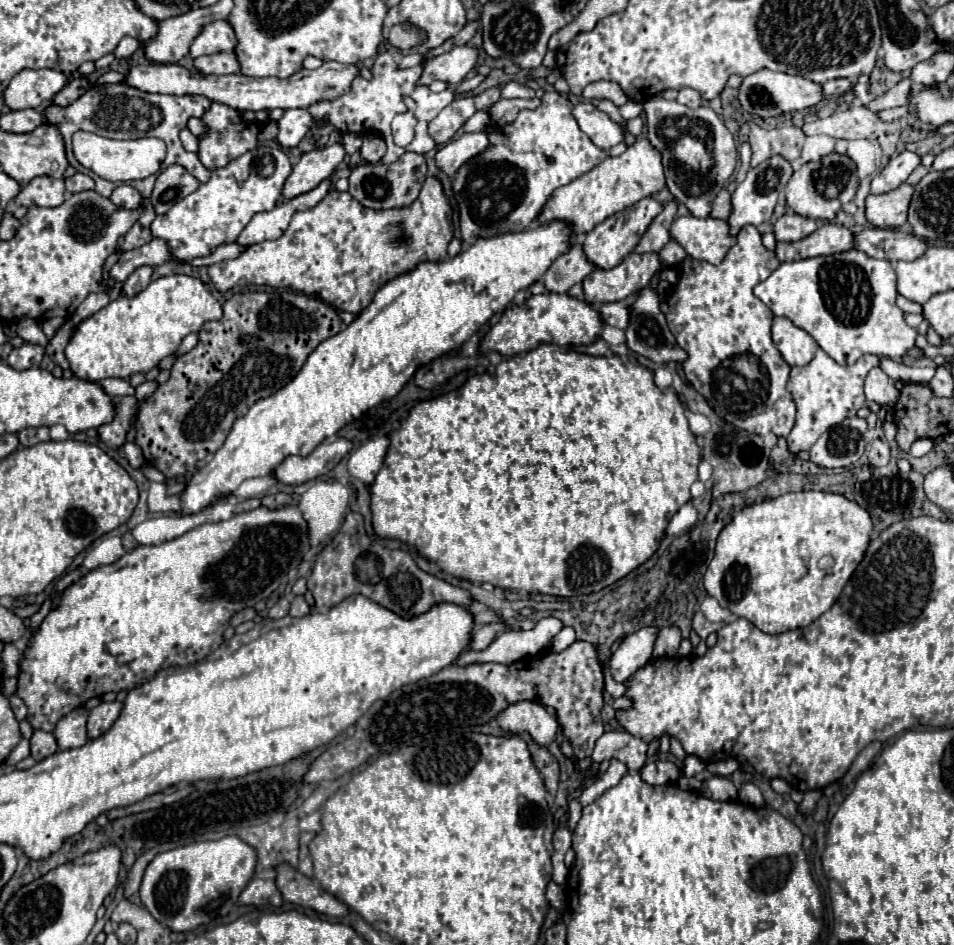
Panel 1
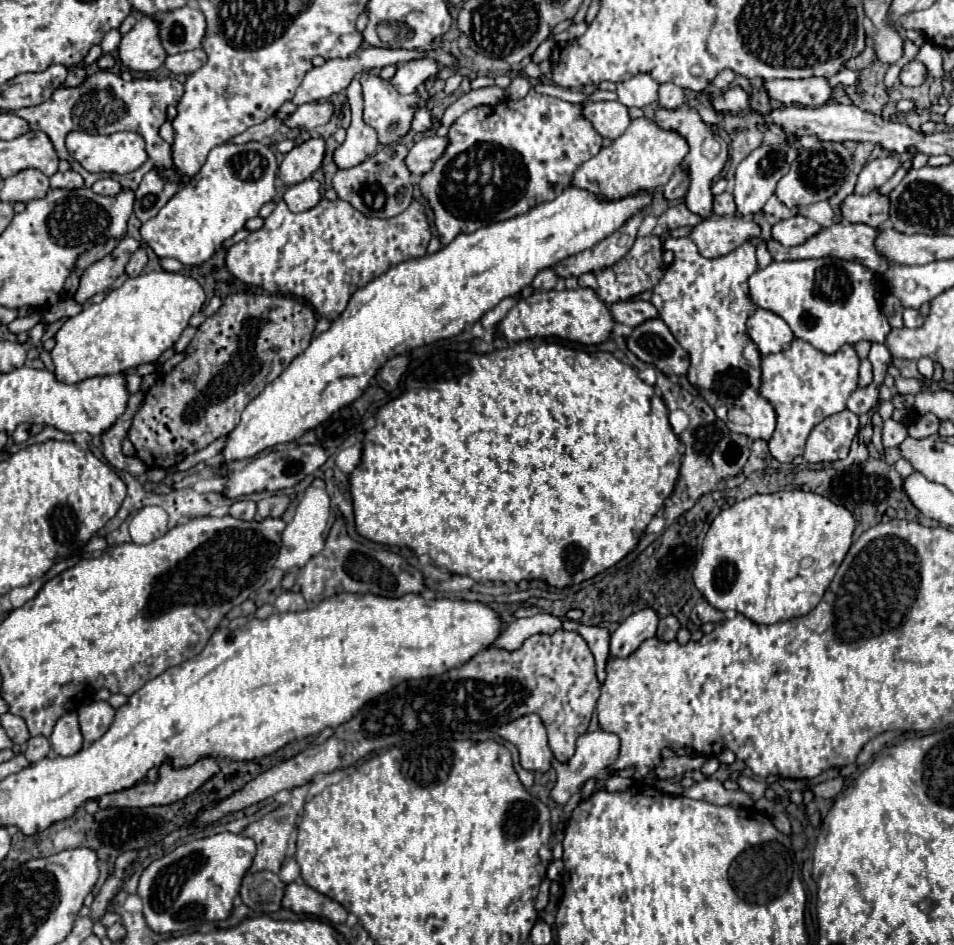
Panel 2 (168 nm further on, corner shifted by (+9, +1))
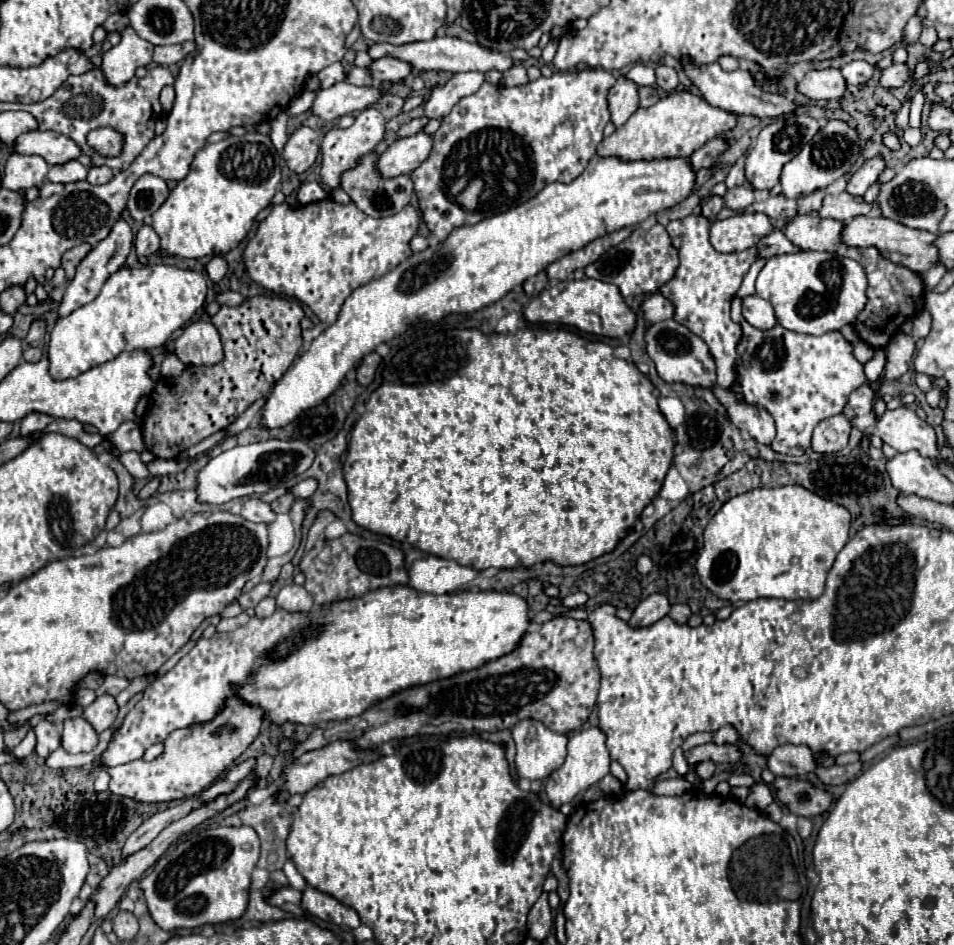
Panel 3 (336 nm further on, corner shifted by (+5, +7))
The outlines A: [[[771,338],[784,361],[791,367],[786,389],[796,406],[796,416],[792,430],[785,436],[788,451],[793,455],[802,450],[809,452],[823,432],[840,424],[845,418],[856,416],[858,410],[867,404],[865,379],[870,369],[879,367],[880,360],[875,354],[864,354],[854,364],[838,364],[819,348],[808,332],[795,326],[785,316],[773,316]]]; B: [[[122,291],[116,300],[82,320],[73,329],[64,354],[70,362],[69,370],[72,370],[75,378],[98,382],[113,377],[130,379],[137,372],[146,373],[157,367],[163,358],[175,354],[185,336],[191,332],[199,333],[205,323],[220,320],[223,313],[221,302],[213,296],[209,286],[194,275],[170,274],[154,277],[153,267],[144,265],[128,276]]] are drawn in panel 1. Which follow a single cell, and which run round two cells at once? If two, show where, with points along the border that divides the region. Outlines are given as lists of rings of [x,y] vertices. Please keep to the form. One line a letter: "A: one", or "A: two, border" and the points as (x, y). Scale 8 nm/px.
A: two, border (818, 346), (806, 363), (790, 366)
B: two, border (154, 277), (140, 291), (133, 295), (128, 296), (122, 293)

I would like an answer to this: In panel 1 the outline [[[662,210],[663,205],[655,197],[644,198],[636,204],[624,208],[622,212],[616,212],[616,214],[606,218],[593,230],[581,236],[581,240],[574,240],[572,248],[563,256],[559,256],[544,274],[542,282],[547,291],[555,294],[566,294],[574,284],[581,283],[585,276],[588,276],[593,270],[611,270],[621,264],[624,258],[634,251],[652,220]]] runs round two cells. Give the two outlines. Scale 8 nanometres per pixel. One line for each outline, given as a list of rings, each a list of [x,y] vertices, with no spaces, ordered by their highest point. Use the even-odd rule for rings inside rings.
[[[648,197],[639,200],[632,206],[628,206],[628,208],[624,208],[622,212],[616,212],[616,214],[606,218],[604,222],[600,222],[593,230],[581,236],[581,251],[584,252],[585,259],[588,260],[588,263],[592,263],[595,269],[611,270],[618,266],[626,256],[634,251],[652,220],[662,210],[663,205],[655,197]]]
[[[576,239],[572,248],[563,256],[559,256],[548,268],[542,282],[547,291],[566,294],[574,284],[581,283],[593,270],[593,264],[588,263],[584,252],[581,251],[580,240]]]

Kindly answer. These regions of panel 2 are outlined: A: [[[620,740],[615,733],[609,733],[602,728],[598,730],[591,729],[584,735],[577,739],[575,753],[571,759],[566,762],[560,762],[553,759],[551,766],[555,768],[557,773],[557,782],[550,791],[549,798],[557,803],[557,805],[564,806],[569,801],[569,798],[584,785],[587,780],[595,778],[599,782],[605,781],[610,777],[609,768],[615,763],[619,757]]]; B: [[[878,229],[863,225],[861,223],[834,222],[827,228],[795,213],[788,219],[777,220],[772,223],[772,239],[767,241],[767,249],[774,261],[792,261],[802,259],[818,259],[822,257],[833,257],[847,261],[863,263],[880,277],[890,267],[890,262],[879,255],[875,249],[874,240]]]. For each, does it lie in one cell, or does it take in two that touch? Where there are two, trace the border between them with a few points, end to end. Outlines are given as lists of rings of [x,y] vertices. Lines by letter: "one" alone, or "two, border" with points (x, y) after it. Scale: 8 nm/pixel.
A: one
B: two, border (822, 228), (800, 244), (785, 246), (772, 238)

